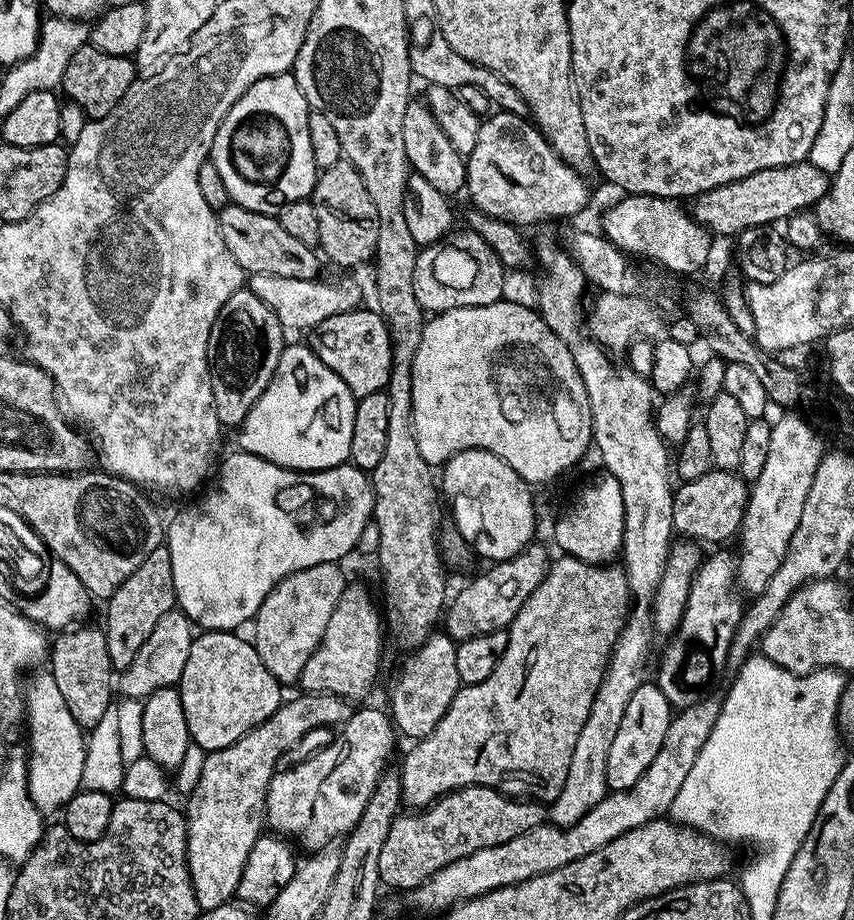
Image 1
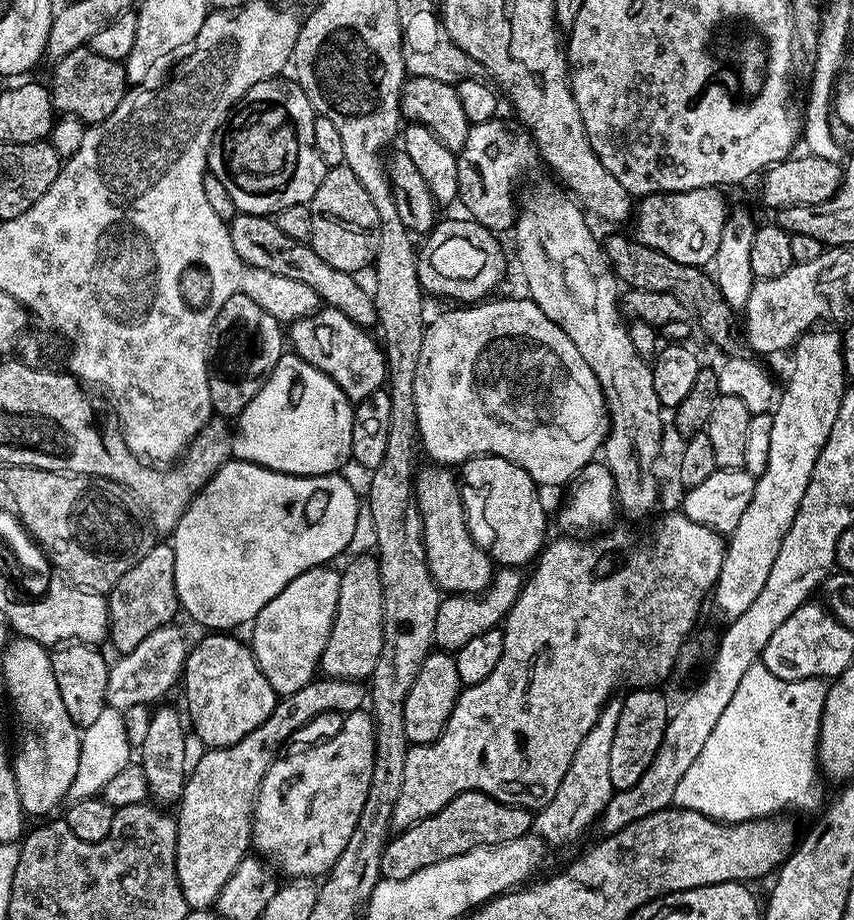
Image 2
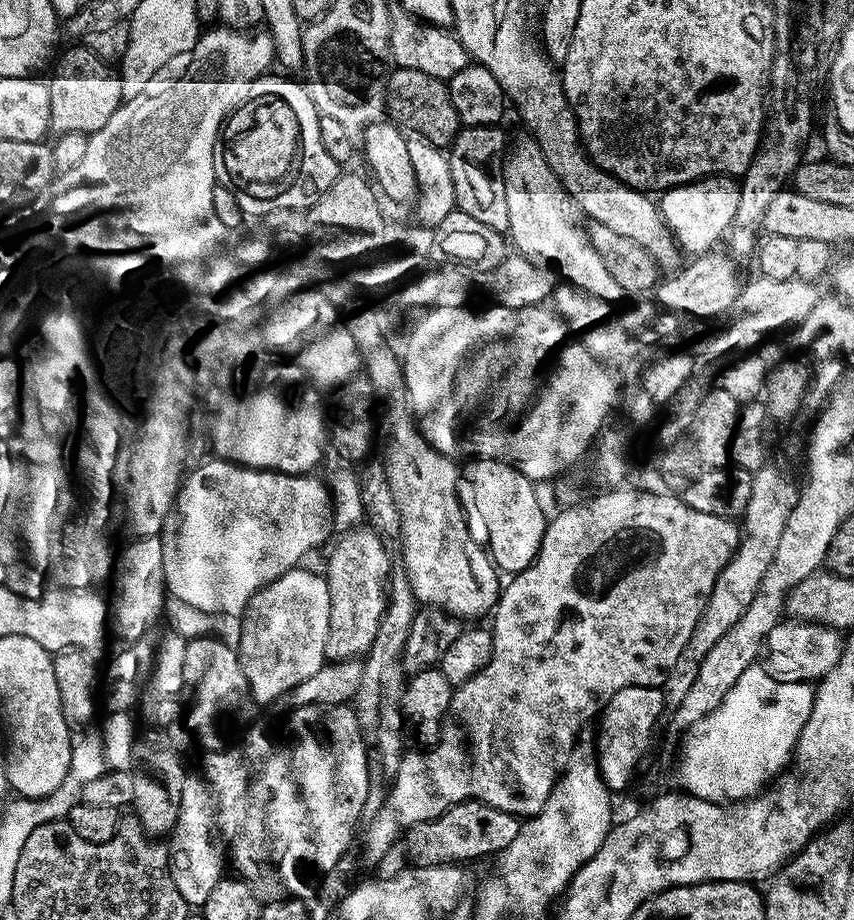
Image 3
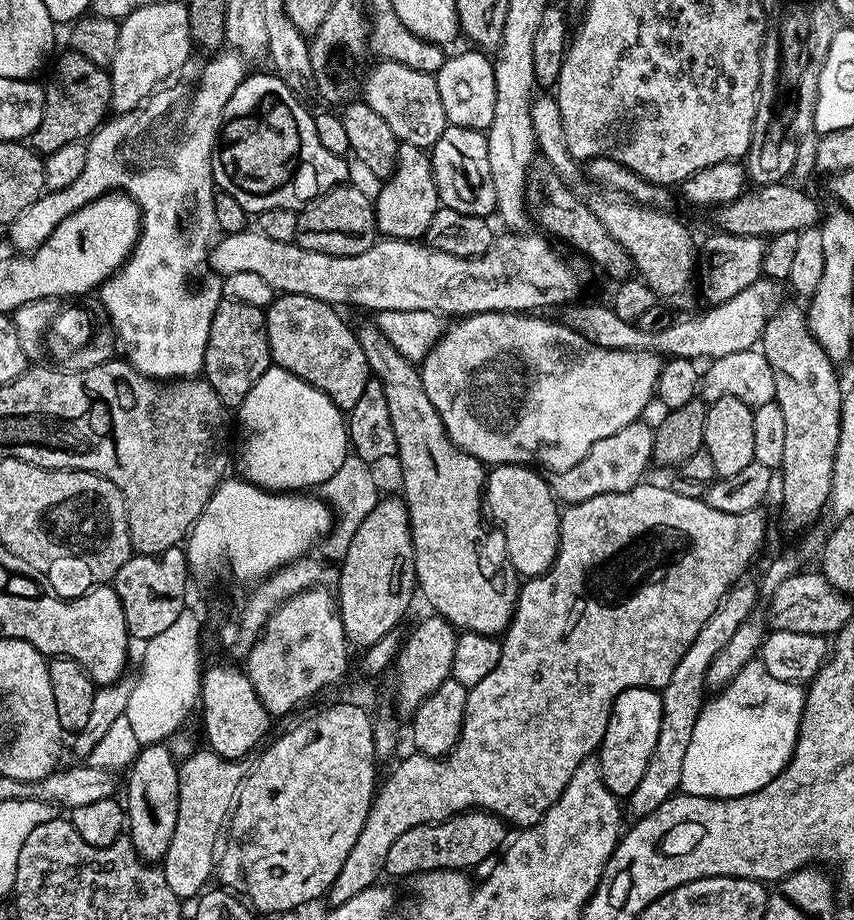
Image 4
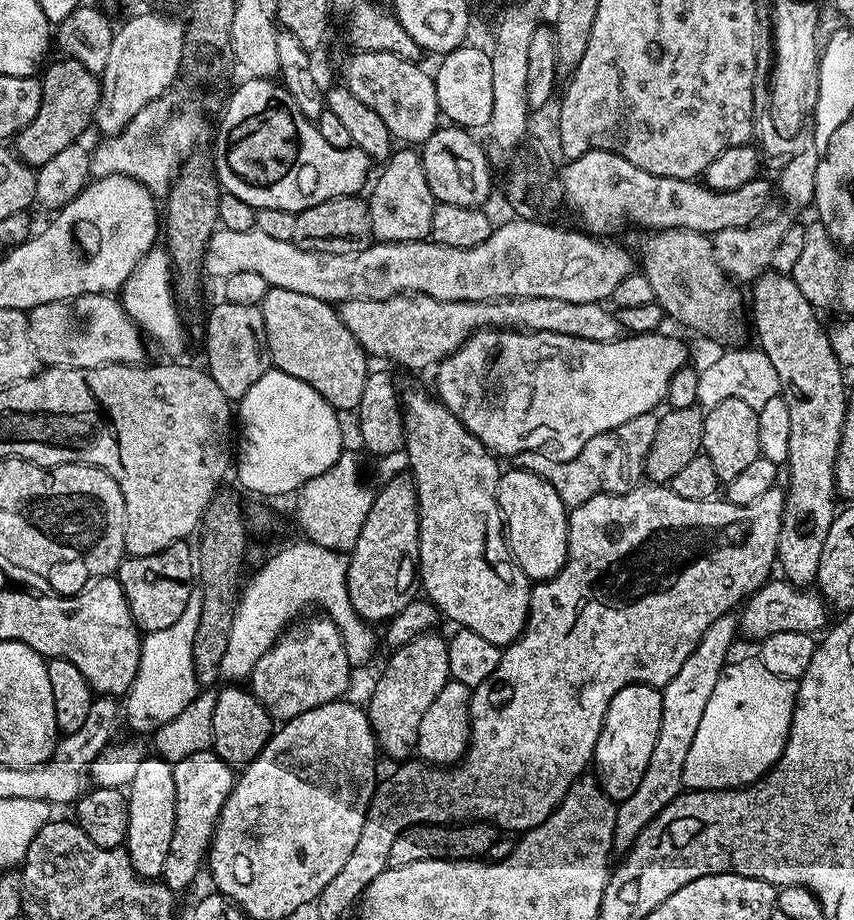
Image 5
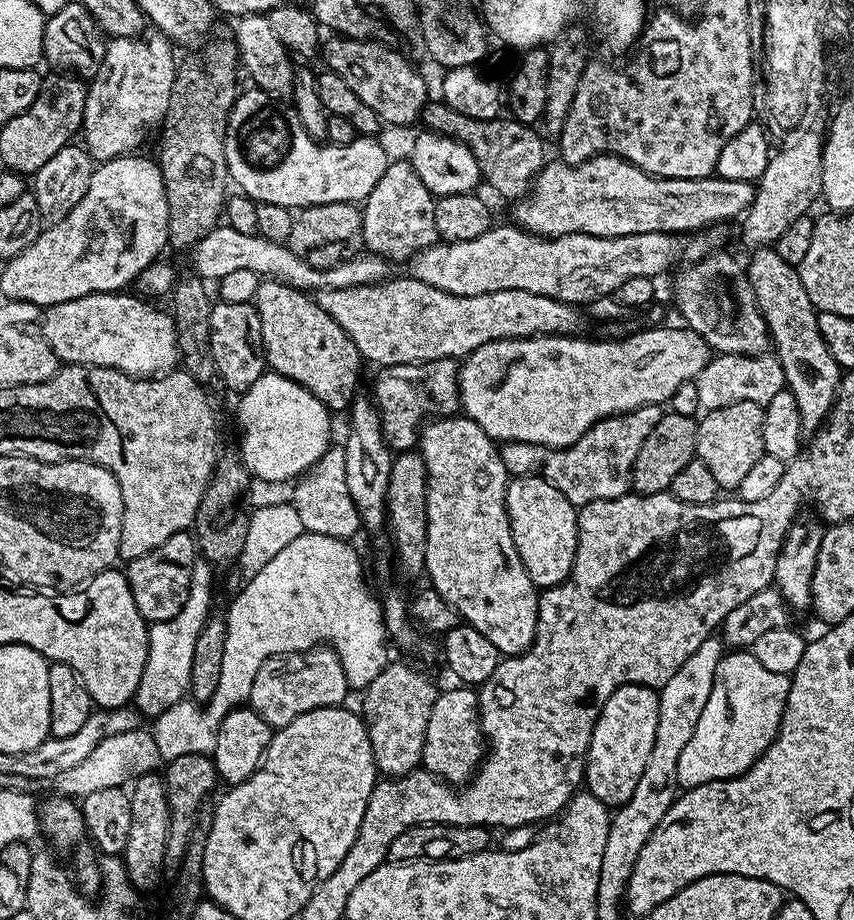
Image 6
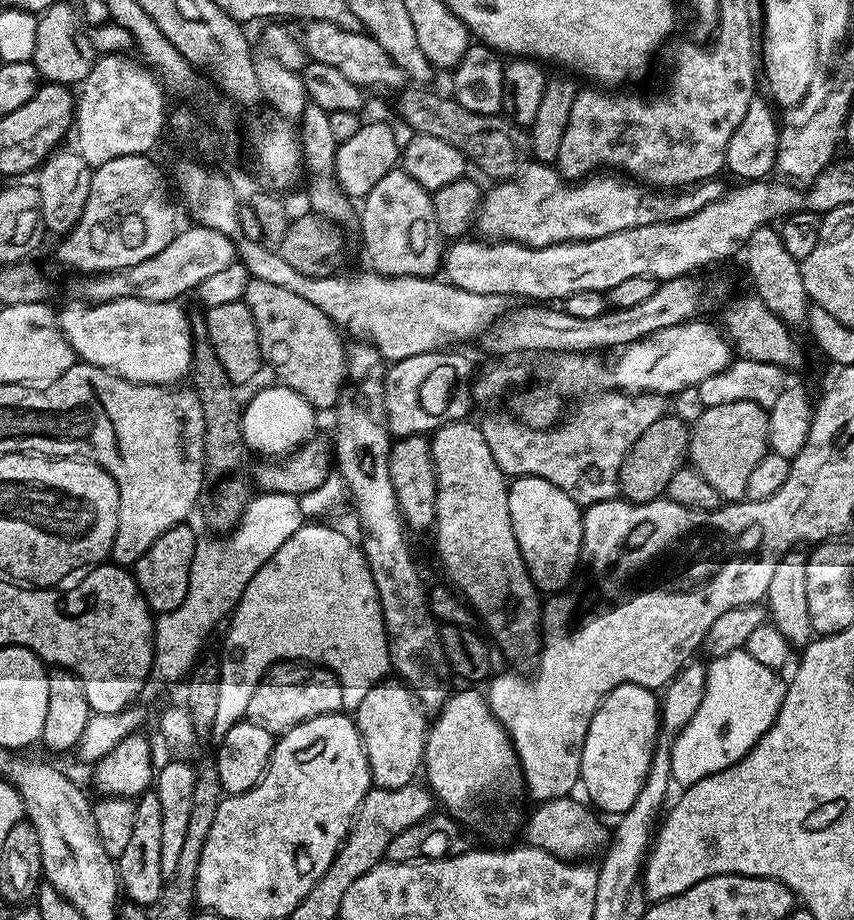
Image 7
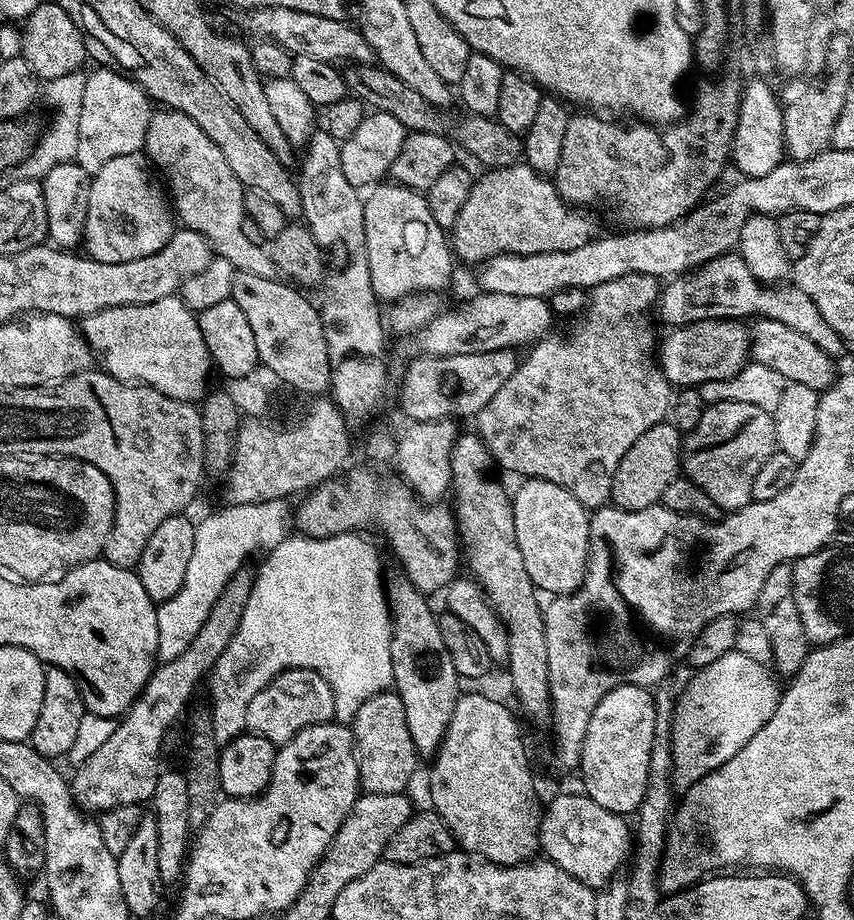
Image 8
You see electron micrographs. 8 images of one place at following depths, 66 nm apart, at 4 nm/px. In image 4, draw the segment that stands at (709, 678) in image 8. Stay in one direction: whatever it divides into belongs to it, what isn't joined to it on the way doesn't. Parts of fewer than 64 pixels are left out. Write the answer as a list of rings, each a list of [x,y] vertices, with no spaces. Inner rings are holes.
[[[742,666],[736,677],[700,709],[698,722],[694,722],[694,734],[690,734],[688,757],[682,762],[680,792],[686,796],[705,796],[715,800],[729,800],[742,795],[736,786],[736,772],[752,772],[753,780],[744,784],[743,791],[751,794],[767,788],[769,782],[790,763],[792,751],[798,740],[800,719],[804,713],[806,692],[799,684],[782,682],[768,675],[762,666]]]

